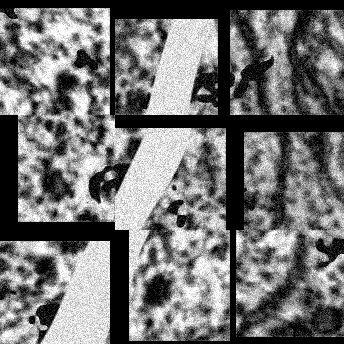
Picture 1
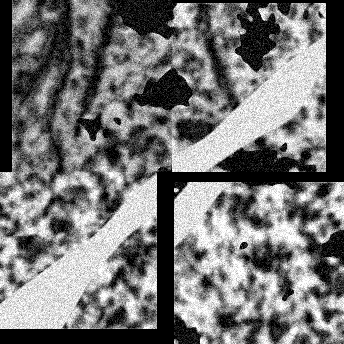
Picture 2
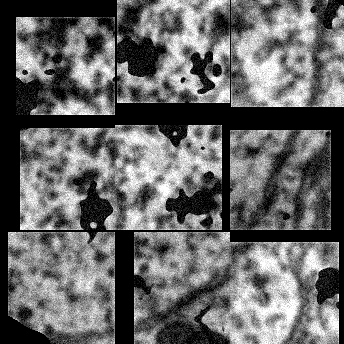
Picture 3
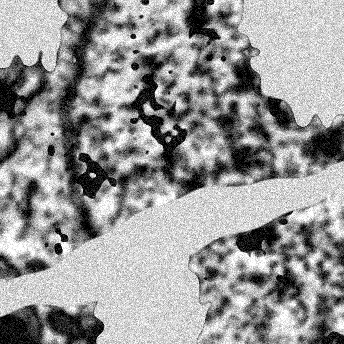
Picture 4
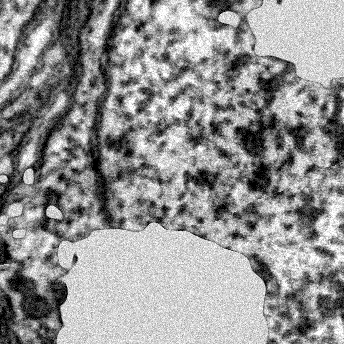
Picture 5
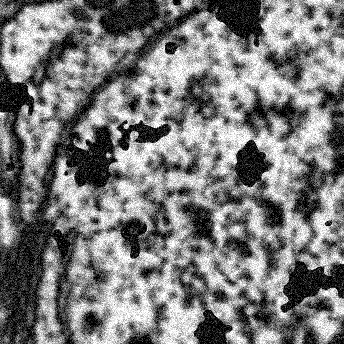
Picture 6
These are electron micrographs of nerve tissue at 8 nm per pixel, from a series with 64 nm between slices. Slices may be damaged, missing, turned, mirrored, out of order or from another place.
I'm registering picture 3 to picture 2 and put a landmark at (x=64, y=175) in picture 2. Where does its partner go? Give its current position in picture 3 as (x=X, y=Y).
(x=186, y=6)

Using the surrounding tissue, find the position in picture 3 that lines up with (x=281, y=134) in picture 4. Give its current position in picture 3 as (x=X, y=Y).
(x=106, y=105)

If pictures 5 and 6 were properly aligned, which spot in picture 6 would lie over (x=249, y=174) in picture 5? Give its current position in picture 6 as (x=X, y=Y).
(x=209, y=184)

